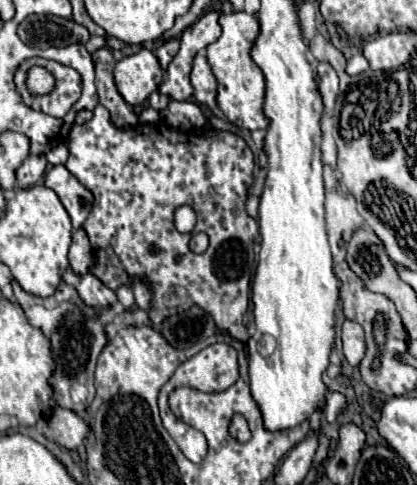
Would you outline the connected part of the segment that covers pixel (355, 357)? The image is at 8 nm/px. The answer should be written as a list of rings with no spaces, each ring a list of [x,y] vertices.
[[[345,320],[343,322],[343,354],[347,358],[347,362],[351,366],[357,366],[361,362],[361,358],[365,356],[365,336],[363,336],[363,328],[353,322],[353,320]]]

